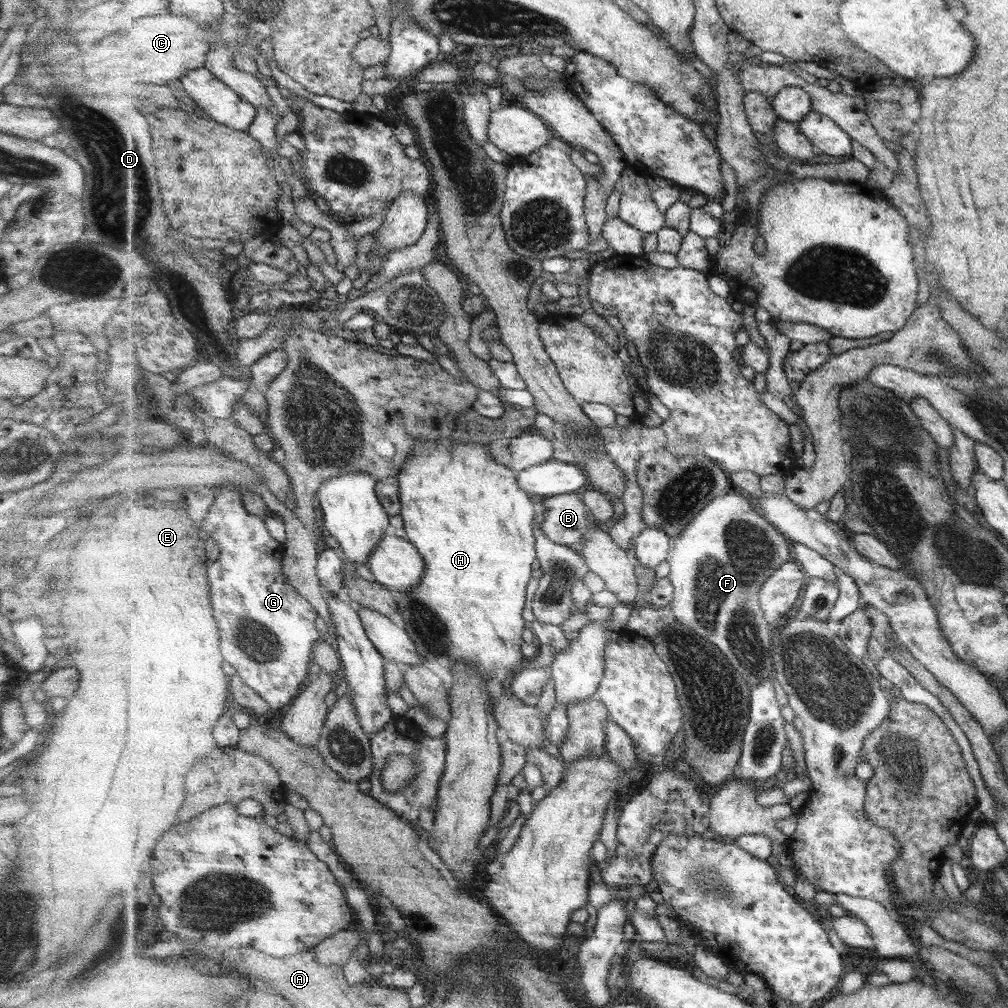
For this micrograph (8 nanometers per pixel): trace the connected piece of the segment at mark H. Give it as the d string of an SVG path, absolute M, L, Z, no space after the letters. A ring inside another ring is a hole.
M453 435L415 448L397 477L405 538L419 548L427 562L427 576L409 593L395 595L399 614L405 618L405 630L413 638L417 652L445 668L451 669L455 662L465 660L479 668L483 677L511 680L528 661L521 650L523 632L529 628L523 614L533 574L531 564L538 560L533 523L539 506L518 484L518 473L499 464L487 444L467 442L456 446Z

